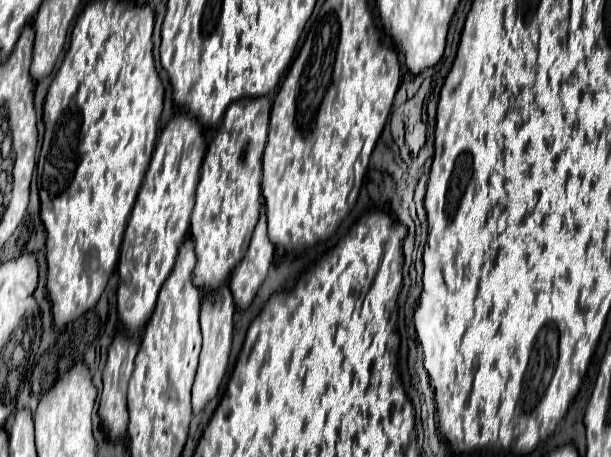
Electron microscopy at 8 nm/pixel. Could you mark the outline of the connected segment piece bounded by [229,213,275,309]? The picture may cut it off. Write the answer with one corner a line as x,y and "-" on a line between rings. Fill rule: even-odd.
265,213
259,217
259,223
255,227
255,233
251,237
249,249
243,257
243,261
235,267
233,275
231,275
231,293
235,299
235,305
239,309
247,309
253,301
253,297
257,295
261,283
267,277
267,271
273,263
273,253
275,253
275,245
269,241
267,237
267,221
265,221

